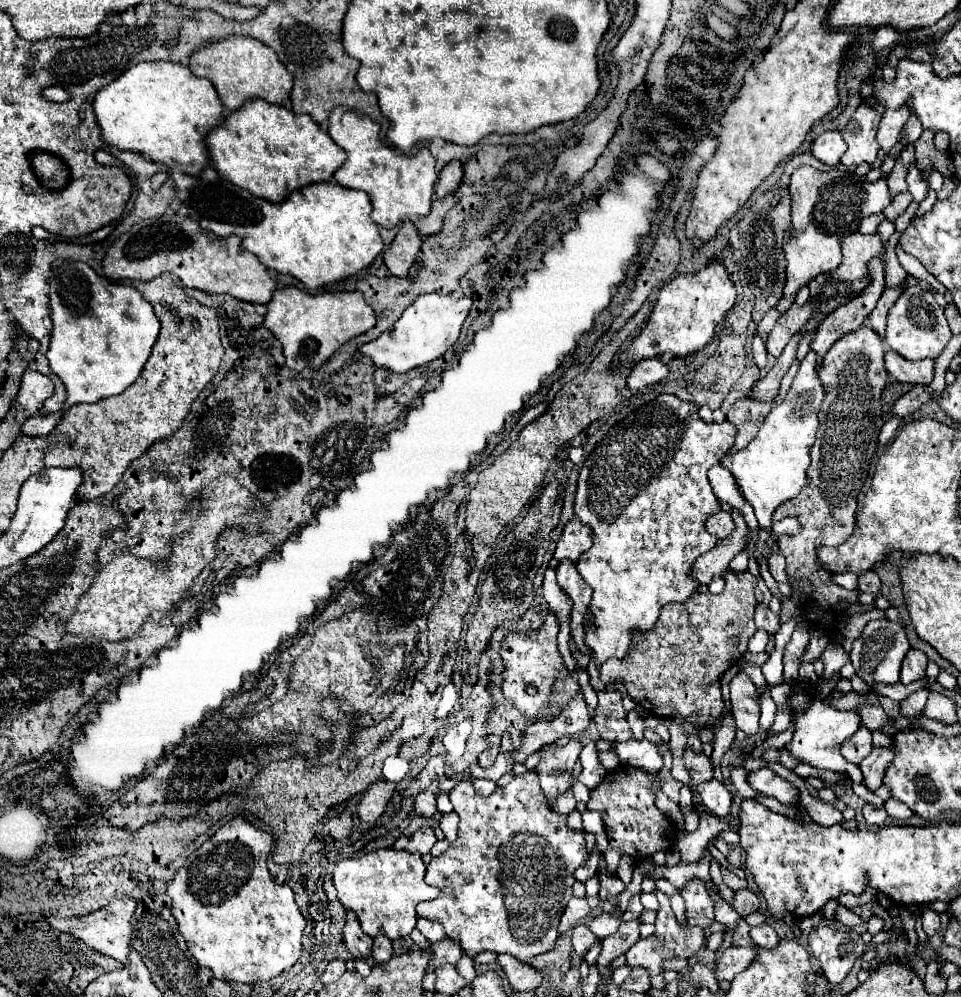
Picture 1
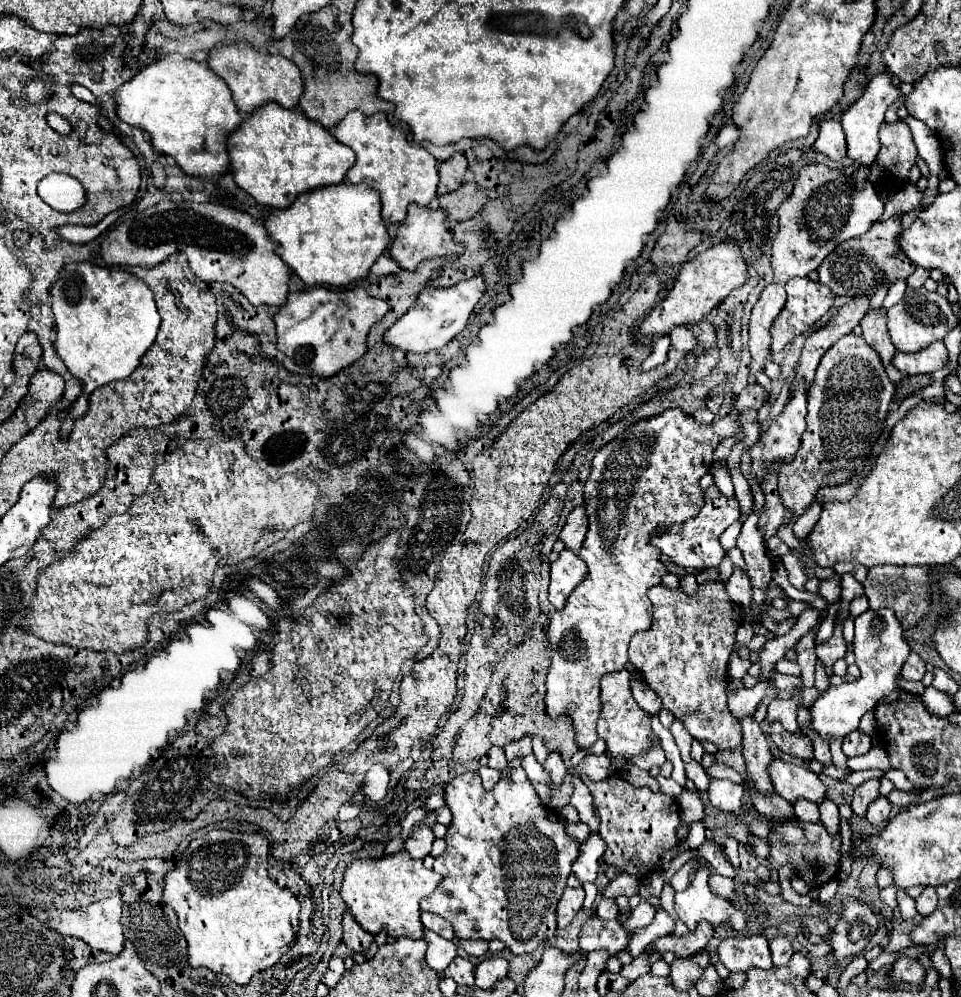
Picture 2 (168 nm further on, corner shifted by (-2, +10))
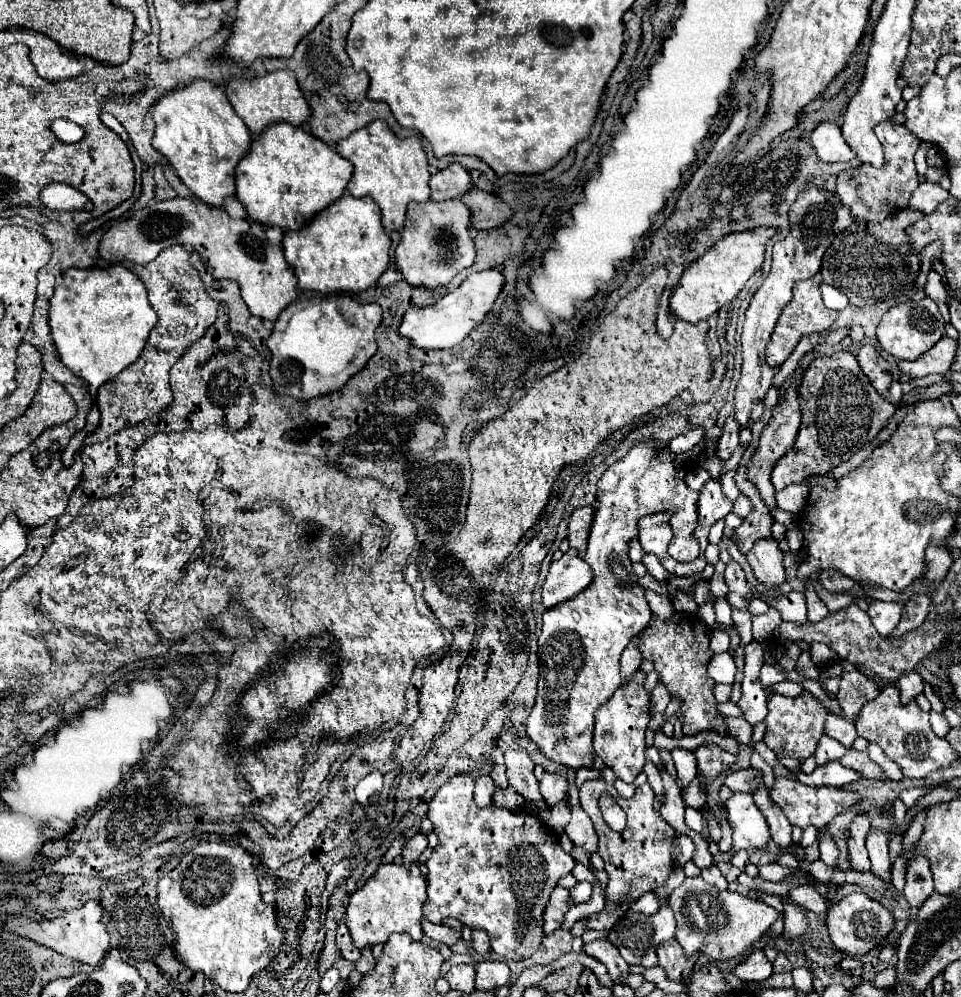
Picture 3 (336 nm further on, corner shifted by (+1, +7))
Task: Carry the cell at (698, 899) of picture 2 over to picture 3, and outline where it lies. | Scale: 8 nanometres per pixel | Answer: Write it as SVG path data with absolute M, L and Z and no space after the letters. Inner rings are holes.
M687 877L681 887L669 895L669 907L677 919L675 939L683 945L687 955L697 951L711 959L735 959L747 953L751 943L759 939L779 917L779 913L759 899L749 899L741 893L719 891L701 877Z

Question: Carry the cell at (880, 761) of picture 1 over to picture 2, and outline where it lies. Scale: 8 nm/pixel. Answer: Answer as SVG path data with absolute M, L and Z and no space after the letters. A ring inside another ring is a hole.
M874 778L870 782L864 782L862 786L856 788L854 800L852 800L852 810L854 810L854 814L858 818L862 818L866 814L868 806L880 796L880 790L878 788L880 788L880 780L878 778Z

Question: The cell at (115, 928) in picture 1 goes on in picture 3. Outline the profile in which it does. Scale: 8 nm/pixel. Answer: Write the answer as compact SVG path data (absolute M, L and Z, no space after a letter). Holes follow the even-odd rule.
M87 901L83 907L67 911L65 915L51 921L21 919L21 935L87 965L99 965L109 951L109 933L107 925L103 923L103 907L97 901Z

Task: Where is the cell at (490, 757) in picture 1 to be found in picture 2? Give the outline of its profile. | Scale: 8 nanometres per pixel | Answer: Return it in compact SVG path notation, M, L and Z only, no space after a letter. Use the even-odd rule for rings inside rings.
M494 746L494 748L488 752L486 764L488 764L490 768L494 768L494 770L504 770L504 768L508 766L508 762L506 762L506 758L504 758L504 750L498 748L498 746Z

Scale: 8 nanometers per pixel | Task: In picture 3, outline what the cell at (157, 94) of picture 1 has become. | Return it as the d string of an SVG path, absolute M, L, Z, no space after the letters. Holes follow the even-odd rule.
M195 79L187 87L173 89L153 103L153 147L169 159L181 181L207 205L219 207L227 195L235 195L235 165L247 153L251 133L233 111L227 95L211 81Z

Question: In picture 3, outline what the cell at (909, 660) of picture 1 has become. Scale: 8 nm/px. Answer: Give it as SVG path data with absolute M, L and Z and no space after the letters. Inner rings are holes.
M917 671L903 673L897 679L897 689L901 691L901 701L907 703L907 701L915 699L923 691L923 679L921 679L921 675Z

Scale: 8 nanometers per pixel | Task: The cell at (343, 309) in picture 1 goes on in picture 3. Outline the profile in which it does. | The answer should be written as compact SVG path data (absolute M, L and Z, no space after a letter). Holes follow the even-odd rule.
M349 295L299 299L285 307L267 339L267 347L273 353L269 375L275 393L307 401L341 389L375 355L373 333L381 323L381 313L377 303L363 305Z

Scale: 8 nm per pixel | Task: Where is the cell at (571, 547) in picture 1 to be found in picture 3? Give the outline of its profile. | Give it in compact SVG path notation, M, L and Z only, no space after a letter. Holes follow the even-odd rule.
M579 507L573 511L569 525L567 525L567 541L573 549L577 549L579 555L585 553L587 547L587 537L593 521L593 507Z

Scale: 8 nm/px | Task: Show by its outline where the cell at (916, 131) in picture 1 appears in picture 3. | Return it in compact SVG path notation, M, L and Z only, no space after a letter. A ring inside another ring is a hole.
M883 121L875 127L875 133L879 141L883 141L885 149L885 163L883 167L875 168L869 164L861 164L837 175L837 193L841 197L841 203L845 203L851 209L851 215L855 219L869 219L869 221L883 221L887 215L891 215L897 209L903 209L907 205L907 199L919 185L919 175L915 171L913 155L919 149L919 139L911 135L903 125L893 121Z

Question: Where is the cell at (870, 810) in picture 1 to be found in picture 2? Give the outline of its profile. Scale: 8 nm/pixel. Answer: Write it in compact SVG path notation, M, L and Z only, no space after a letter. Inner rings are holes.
M880 796L876 802L872 802L872 806L868 808L868 812L866 812L866 818L868 818L868 822L870 824L874 824L874 826L880 826L882 822L886 822L888 820L888 814L890 814L890 802L884 798L884 796Z

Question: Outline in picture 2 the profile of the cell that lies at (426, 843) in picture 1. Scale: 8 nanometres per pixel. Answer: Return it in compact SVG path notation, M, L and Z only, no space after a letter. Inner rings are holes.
M418 826L418 828L408 836L408 840L404 842L404 850L406 850L412 858L424 858L424 856L430 854L432 842L434 842L432 828L428 828L428 826Z

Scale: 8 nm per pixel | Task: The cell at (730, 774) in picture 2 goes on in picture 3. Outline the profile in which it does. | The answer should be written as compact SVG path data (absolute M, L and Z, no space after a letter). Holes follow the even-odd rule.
M741 769L733 771L725 777L725 785L731 791L741 791L741 793L753 793L761 783L761 771L759 769Z

